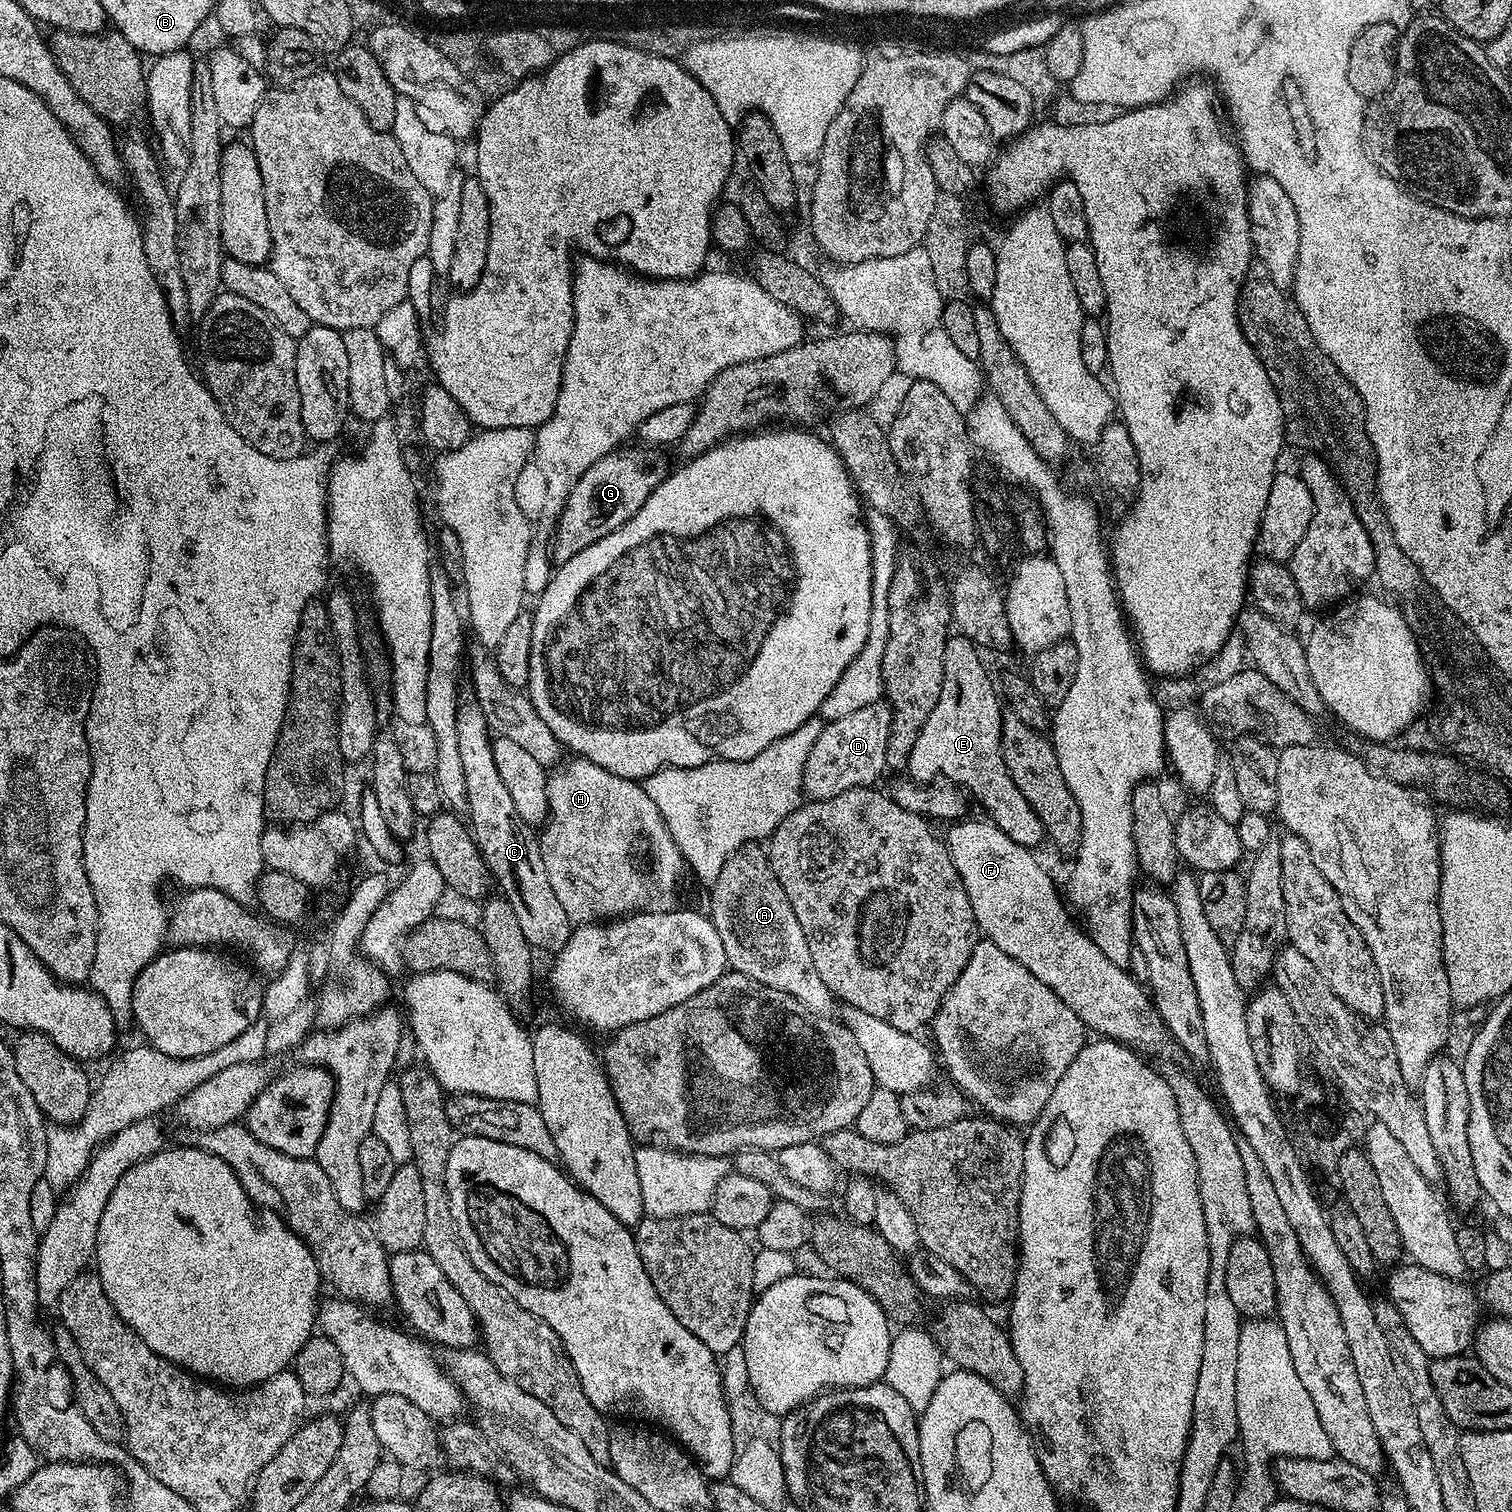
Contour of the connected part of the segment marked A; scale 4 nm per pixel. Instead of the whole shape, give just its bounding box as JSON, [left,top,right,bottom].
[710,842,833,1016]

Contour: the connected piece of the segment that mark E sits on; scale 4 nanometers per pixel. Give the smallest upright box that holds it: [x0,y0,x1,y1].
[906,635,1046,849]

